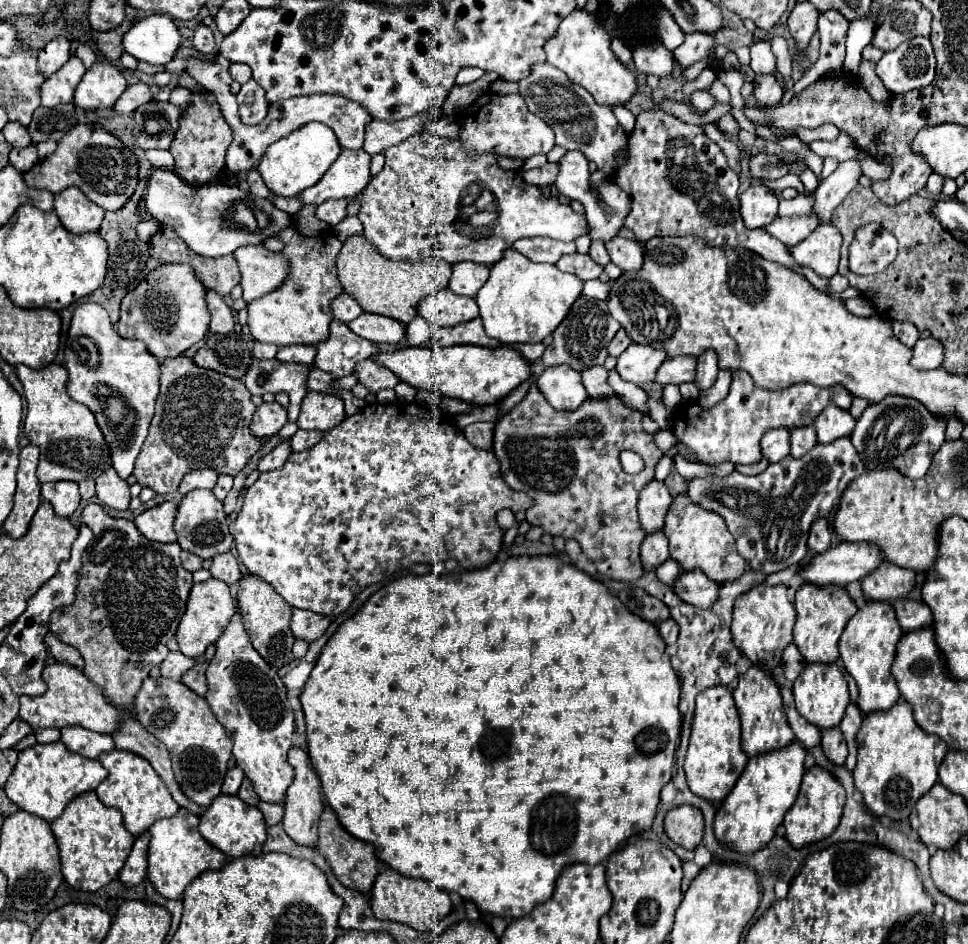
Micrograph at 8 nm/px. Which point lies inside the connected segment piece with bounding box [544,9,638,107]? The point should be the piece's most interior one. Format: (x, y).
(581, 48)

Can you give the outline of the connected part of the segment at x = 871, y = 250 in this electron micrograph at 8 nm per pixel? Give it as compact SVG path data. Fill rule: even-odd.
M870 223L856 231L850 247L850 271L858 275L874 275L884 271L898 251L898 241L880 225Z

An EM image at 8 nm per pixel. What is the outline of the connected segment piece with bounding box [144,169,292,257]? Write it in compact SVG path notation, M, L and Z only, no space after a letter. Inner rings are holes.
M166 169L152 171L144 203L152 219L156 219L160 225L170 225L192 251L204 257L222 257L234 253L236 247L242 245L260 245L292 225L292 215L280 211L276 205L272 205L270 199L262 199L248 191L242 191L240 187L222 183L206 183L196 187L180 179L174 171ZM240 205L246 205L252 211L256 219L254 225L246 227L244 223L238 223L236 227L234 223L228 223L230 217L236 213L236 207Z

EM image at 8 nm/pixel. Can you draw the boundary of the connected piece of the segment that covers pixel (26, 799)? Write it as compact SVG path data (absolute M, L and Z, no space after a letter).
M60 741L48 745L36 743L34 747L18 753L18 763L14 773L8 777L4 791L26 813L32 813L44 821L54 821L74 797L94 791L106 779L106 775L108 771L98 761L70 753Z

